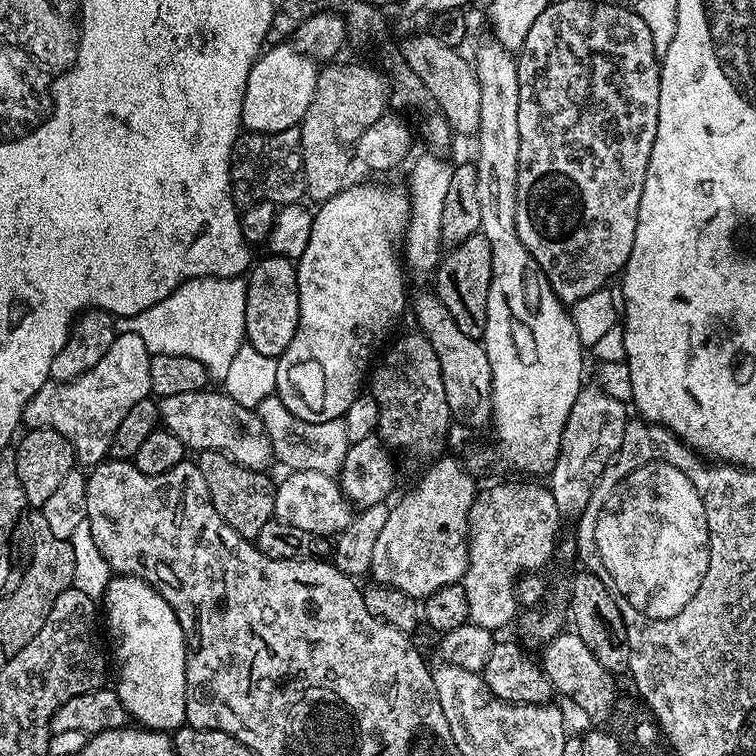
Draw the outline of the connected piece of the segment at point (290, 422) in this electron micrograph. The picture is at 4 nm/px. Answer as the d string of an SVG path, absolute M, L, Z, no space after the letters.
M276 394L267 396L260 403L258 415L266 434L272 443L272 455L277 461L285 464L285 469L301 472L302 470L318 470L322 474L335 477L344 465L348 453L347 426L343 419L330 422L306 422L290 410Z

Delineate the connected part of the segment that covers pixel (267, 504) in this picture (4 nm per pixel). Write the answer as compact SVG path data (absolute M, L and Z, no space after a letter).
M226 452L199 453L198 463L202 470L202 478L206 478L214 510L222 514L224 521L239 536L255 541L262 526L266 526L266 522L273 519L276 510L276 484L268 477L269 473L250 470L231 460Z

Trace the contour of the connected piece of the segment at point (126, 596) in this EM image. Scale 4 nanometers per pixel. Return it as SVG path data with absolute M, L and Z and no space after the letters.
M131 574L111 578L104 592L102 612L108 615L106 632L112 635L116 647L114 664L120 667L114 672L114 691L137 725L153 732L175 733L186 724L186 662L190 644L184 628L170 602L147 580Z

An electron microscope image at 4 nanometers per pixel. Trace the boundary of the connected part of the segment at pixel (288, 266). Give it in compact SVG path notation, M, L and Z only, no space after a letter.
M268 254L265 260L257 259L246 276L246 343L254 346L258 354L280 357L290 346L300 325L300 295L296 264L285 256Z

